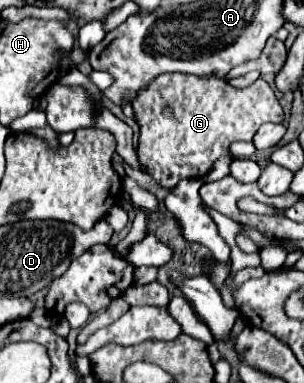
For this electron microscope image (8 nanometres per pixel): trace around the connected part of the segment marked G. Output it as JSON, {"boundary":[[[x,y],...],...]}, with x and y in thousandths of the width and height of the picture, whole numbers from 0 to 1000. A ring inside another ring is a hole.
{"boundary":[[[539,193],[520,198],[434,266],[447,313],[461,324],[454,423],[467,444],[507,465],[533,491],[572,491],[605,465],[671,465],[724,407],[750,407],[750,381],[770,366],[822,371],[849,334],[875,319],[928,319],[934,292],[875,209],[849,204],[803,235],[770,235],[724,204],[651,204],[632,193]]]}

